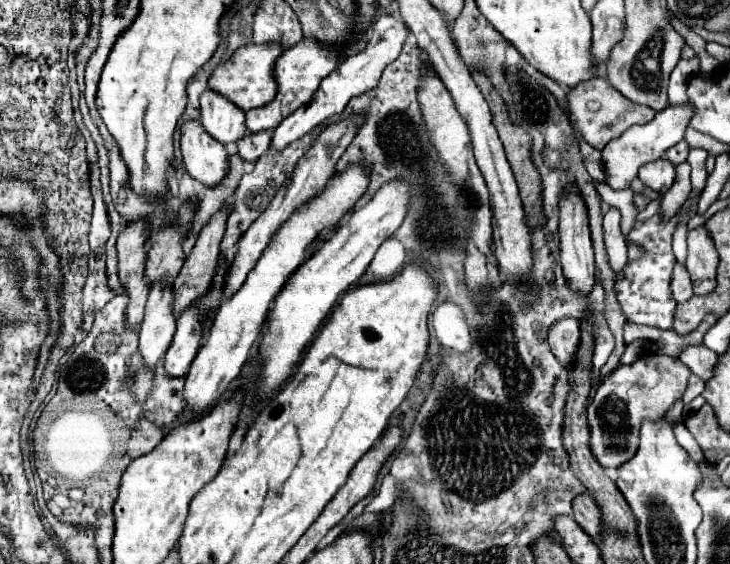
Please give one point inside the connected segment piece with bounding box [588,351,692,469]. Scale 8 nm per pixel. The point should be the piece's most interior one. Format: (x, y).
(646, 389)

